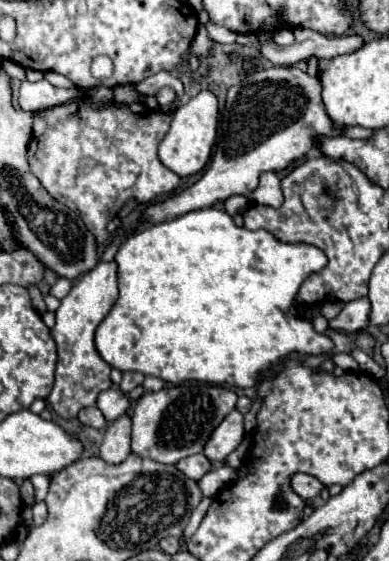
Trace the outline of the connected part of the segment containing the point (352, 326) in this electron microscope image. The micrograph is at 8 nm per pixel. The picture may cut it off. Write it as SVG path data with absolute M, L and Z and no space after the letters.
M367 297L349 301L343 307L343 311L329 321L329 329L335 329L335 331L359 331L359 329L365 329L369 325L369 309L371 309L371 305L369 305Z

